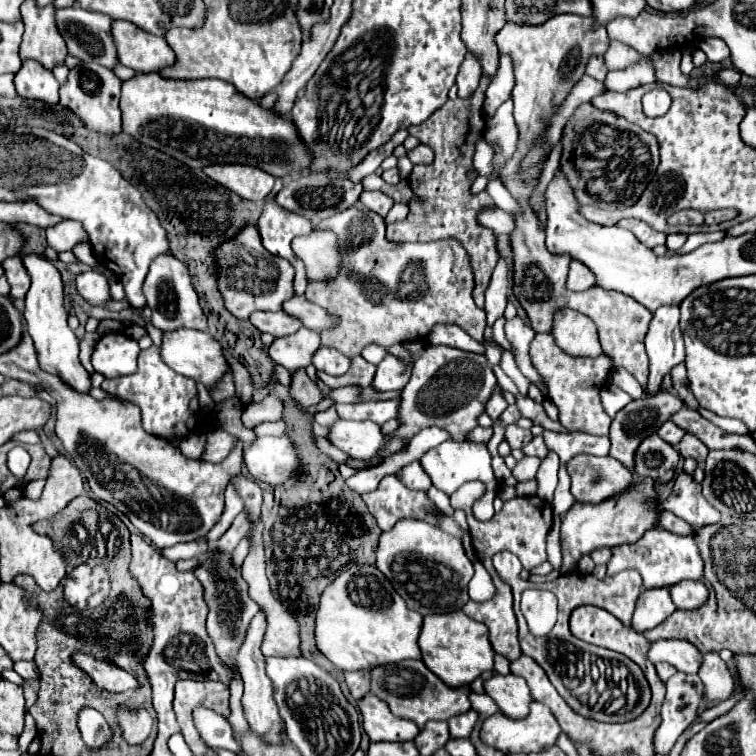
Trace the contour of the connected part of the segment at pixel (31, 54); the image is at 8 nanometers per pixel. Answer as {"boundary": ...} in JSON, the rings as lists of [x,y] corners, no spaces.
{"boundary":[[[25,1],[21,5],[25,33],[19,57],[21,61],[33,59],[49,71],[53,71],[57,65],[63,65],[67,57],[67,49],[55,27],[53,13],[55,13],[53,5],[37,7],[35,1]]]}

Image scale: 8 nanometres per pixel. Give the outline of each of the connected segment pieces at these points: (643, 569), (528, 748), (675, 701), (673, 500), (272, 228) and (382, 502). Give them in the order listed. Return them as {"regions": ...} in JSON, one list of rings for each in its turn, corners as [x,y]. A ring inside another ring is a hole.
{"regions":[[[[661,527],[649,529],[633,545],[617,545],[611,551],[613,551],[613,555],[607,563],[607,573],[615,575],[617,571],[623,571],[623,569],[637,569],[643,577],[645,589],[667,587],[667,585],[675,585],[683,579],[701,579],[703,577],[703,561],[699,557],[693,537],[675,535],[675,533],[669,533]]],[[[533,701],[529,705],[529,717],[525,717],[525,719],[509,719],[503,713],[495,713],[495,715],[487,717],[481,725],[479,737],[481,737],[481,741],[485,741],[485,745],[491,745],[503,753],[529,755],[533,751],[541,751],[545,745],[553,745],[559,733],[561,733],[561,727],[559,727],[557,719],[553,717],[553,713],[549,711],[549,707]]],[[[675,673],[667,681],[667,695],[661,705],[661,725],[653,737],[655,755],[667,755],[679,737],[697,717],[703,683],[697,675]]],[[[683,471],[677,475],[673,493],[663,501],[663,507],[693,527],[703,527],[719,521],[717,509],[713,509],[701,497],[701,485],[697,485],[691,475],[685,475]]],[[[269,195],[267,205],[259,217],[257,229],[263,237],[263,247],[271,255],[283,257],[295,267],[295,293],[303,295],[307,287],[305,267],[303,267],[303,261],[299,261],[297,255],[293,253],[291,241],[293,237],[309,235],[313,231],[311,221],[297,213],[271,213],[271,195]]],[[[385,475],[375,491],[363,495],[363,501],[377,519],[381,531],[389,531],[401,517],[425,519],[437,525],[437,519],[425,511],[427,507],[433,507],[427,493],[407,489],[395,475]]]]}

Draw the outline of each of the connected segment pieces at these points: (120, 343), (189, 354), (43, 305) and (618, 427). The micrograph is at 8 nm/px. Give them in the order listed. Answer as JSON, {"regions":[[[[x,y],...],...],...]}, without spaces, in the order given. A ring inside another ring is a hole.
{"regions":[[[[109,333],[99,339],[92,354],[92,365],[104,377],[129,375],[137,369],[139,345],[123,333]]],[[[177,329],[171,333],[163,333],[161,357],[173,371],[193,379],[195,383],[203,383],[207,387],[207,391],[215,389],[217,381],[229,371],[229,363],[223,357],[221,345],[209,333],[195,331],[195,329]]],[[[37,253],[23,255],[23,263],[29,275],[31,275],[31,289],[25,297],[25,325],[27,333],[31,335],[35,349],[37,349],[37,361],[41,369],[47,373],[53,373],[65,381],[73,391],[89,393],[91,389],[91,375],[85,371],[85,367],[79,363],[79,339],[67,325],[67,309],[63,305],[63,283],[59,271],[48,259]]],[[[659,391],[653,397],[641,397],[637,401],[631,401],[627,407],[623,407],[615,415],[615,419],[611,423],[611,433],[609,433],[611,451],[609,451],[609,455],[615,457],[617,461],[621,461],[629,471],[633,471],[635,469],[633,457],[635,457],[635,451],[637,451],[637,445],[641,445],[641,441],[645,437],[649,437],[651,433],[655,433],[679,409],[683,409],[683,401],[677,395],[673,395],[671,391],[663,391],[663,393]]]]}

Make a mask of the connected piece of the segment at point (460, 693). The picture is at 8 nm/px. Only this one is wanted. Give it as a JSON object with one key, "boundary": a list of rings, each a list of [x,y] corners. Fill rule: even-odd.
{"boundary":[[[405,659],[399,663],[381,665],[371,671],[371,693],[381,697],[391,713],[401,719],[409,719],[415,725],[423,727],[425,721],[437,719],[445,721],[453,715],[459,715],[471,707],[469,703],[469,687],[449,687],[437,675],[433,675],[421,659]]]}

